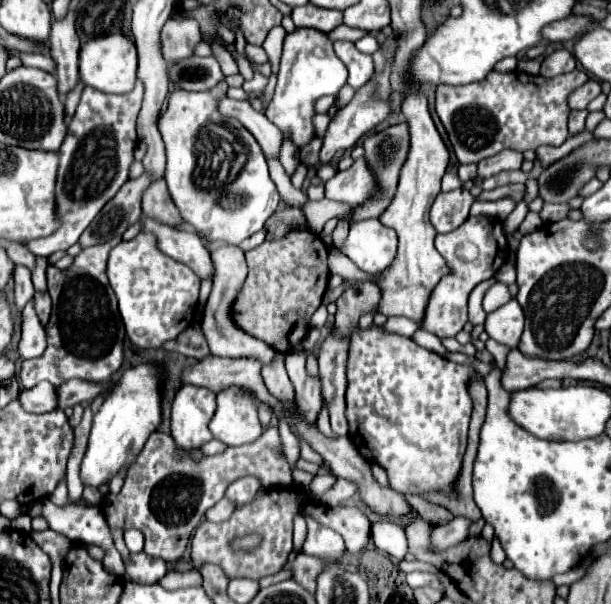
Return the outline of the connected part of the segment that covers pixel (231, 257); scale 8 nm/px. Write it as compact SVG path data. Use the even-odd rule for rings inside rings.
M224 246L224 248L218 248L212 252L212 262L216 266L214 286L212 286L204 316L202 316L202 332L208 340L210 352L214 356L226 356L226 358L254 356L254 358L260 358L262 364L270 364L276 352L266 342L260 342L258 338L252 338L250 334L240 330L240 326L236 326L236 322L232 320L232 304L234 304L236 296L240 294L240 288L244 284L246 272L248 272L248 266L244 262L244 252L236 246Z

